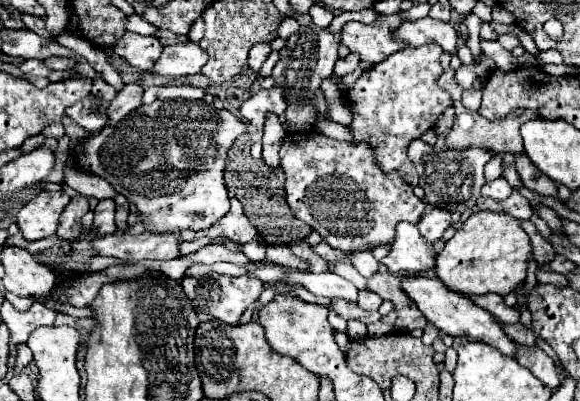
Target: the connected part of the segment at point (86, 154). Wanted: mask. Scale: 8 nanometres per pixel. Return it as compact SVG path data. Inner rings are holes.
M170 99L140 105L114 125L106 125L100 133L92 133L86 143L76 143L74 153L78 165L90 169L122 193L130 203L130 213L138 215L146 231L180 233L184 229L200 231L218 223L230 209L228 189L224 185L224 161L232 141L246 133L246 123L228 109L214 109L204 101Z

